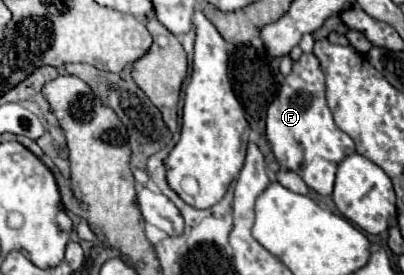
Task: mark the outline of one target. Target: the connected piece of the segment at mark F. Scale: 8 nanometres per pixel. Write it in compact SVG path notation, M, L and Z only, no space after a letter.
M303 54L297 62L293 62L293 70L285 78L279 96L269 104L265 138L283 168L297 172L305 184L321 196L329 196L333 192L337 166L343 158L355 152L355 142L349 134L337 128L331 110L327 108L325 76L313 54Z

